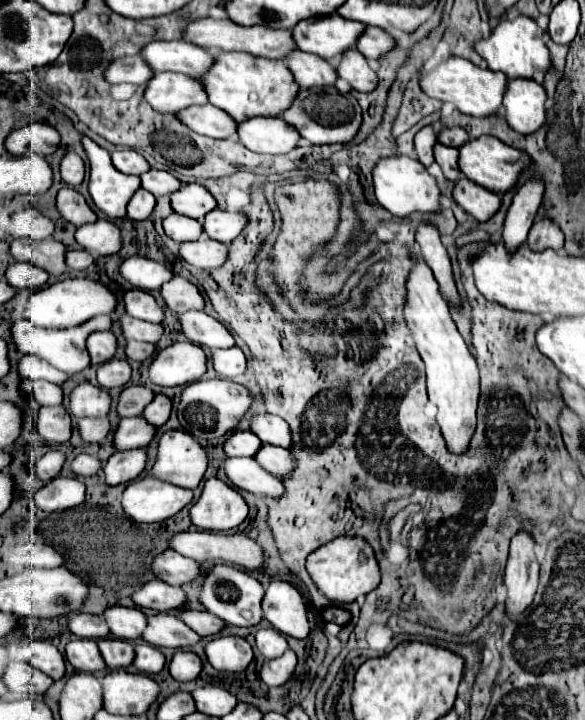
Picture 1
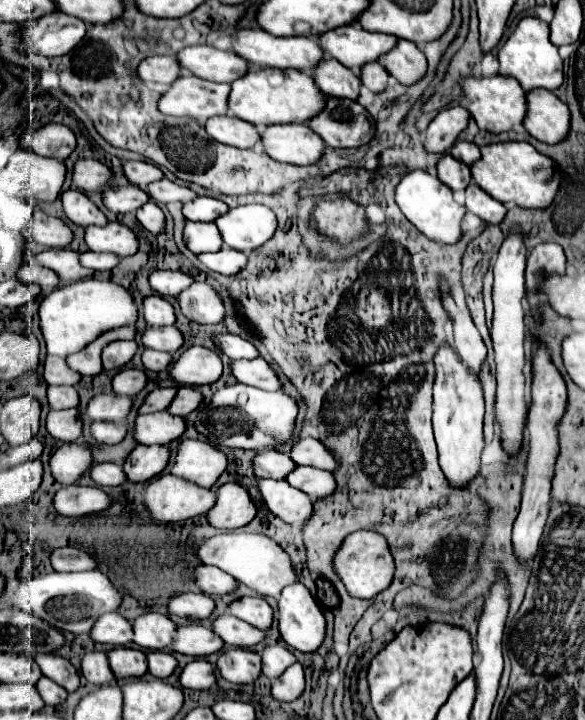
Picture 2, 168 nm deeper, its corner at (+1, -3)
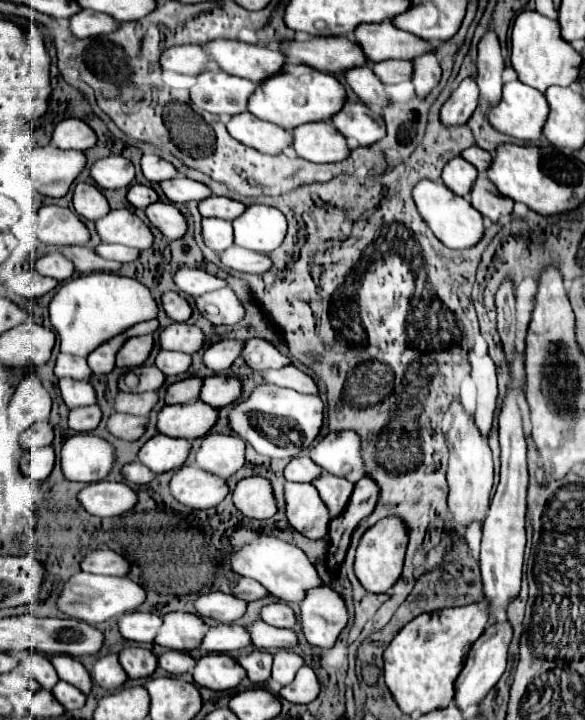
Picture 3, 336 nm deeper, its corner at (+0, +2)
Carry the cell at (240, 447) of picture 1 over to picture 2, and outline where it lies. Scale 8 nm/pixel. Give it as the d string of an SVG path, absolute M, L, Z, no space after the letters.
M275 449L257 453L257 457L253 459L253 469L255 469L257 477L285 479L295 467L297 467L295 461L291 461L291 457L287 453L279 453Z

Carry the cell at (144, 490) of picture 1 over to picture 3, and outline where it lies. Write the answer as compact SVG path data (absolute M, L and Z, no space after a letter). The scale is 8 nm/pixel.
M184 464L170 480L170 494L184 506L194 510L206 510L224 500L228 494L226 480L200 472L196 466Z

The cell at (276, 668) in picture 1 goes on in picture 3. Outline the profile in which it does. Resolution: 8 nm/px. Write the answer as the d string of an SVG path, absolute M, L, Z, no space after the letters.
M302 666L296 678L280 688L280 696L294 704L308 704L318 696L318 678L310 666Z

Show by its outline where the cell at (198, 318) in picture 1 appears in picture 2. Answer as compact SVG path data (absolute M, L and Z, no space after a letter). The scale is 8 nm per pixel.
M215 333L213 339L215 339L215 343L221 347L221 351L223 351L229 359L233 359L233 361L237 361L237 359L255 359L255 357L259 357L259 351L255 349L255 345L253 345L251 341L239 337L239 335Z

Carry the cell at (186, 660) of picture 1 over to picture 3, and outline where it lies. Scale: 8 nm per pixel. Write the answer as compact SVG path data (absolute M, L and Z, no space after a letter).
M206 654L196 662L192 670L194 682L210 690L234 688L244 676L244 668L228 654Z

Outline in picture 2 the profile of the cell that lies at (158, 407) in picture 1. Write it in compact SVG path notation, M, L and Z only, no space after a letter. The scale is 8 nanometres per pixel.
M181 387L173 405L169 405L167 411L171 411L173 415L189 415L195 409L199 409L203 403L203 393L195 387Z

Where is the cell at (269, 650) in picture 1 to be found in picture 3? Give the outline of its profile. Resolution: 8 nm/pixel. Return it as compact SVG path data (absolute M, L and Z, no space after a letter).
M278 650L276 654L274 654L274 664L272 664L272 678L278 682L278 684L282 684L282 686L286 686L286 684L290 684L292 680L294 680L294 676L296 676L296 672L298 672L298 668L304 664L304 660L296 654L296 652L292 652L292 650Z

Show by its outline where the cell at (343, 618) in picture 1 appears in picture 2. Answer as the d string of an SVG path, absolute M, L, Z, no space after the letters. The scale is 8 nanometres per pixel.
M323 578L316 580L316 599L323 608L335 609L339 604L339 597L334 586Z

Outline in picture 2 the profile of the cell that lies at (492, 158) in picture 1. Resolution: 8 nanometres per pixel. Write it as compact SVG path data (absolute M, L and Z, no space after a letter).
M523 141L493 143L483 147L481 159L471 165L471 173L479 187L483 187L491 197L501 203L515 203L523 209L547 209L561 187L561 171L555 159L539 153Z

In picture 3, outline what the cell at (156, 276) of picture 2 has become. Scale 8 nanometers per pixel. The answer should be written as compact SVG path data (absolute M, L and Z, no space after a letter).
M188 266L178 268L178 272L174 274L174 284L188 296L200 296L204 292L210 292L210 290L226 286L224 280L208 274L206 270L188 268Z

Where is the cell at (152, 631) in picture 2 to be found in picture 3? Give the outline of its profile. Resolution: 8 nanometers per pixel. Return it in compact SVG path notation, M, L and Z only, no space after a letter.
M170 612L162 616L160 632L156 634L154 644L160 644L170 650L194 650L198 648L204 636L206 624L196 614Z

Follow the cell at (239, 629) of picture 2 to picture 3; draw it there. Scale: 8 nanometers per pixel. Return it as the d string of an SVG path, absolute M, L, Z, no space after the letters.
M254 620L244 628L248 630L254 648L294 648L298 642L292 630L268 626L262 620Z

